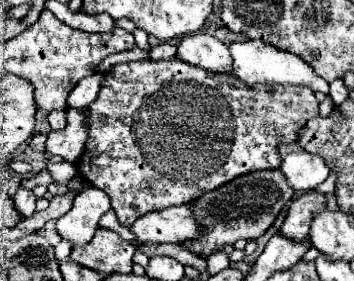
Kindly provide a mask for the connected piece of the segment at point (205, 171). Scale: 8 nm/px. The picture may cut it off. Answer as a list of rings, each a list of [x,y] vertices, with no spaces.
[[[170,58],[170,60],[162,60],[162,62],[154,62],[154,60],[142,60],[142,62],[128,62],[128,64],[116,64],[110,70],[110,76],[106,78],[106,82],[102,84],[98,98],[88,106],[90,108],[90,130],[88,130],[88,140],[86,140],[86,148],[82,158],[74,164],[78,174],[88,180],[90,184],[94,184],[96,188],[104,190],[110,200],[112,200],[112,208],[118,216],[118,220],[124,226],[130,226],[138,216],[152,212],[152,210],[160,210],[160,208],[168,208],[168,206],[180,206],[180,204],[188,204],[192,200],[196,200],[196,196],[218,188],[220,184],[226,184],[228,180],[234,180],[240,174],[248,174],[254,170],[268,170],[268,168],[280,168],[280,154],[278,154],[278,146],[280,142],[296,142],[298,140],[298,130],[314,116],[318,116],[318,100],[314,96],[314,92],[310,88],[270,88],[270,86],[256,86],[256,88],[248,88],[246,84],[240,84],[238,80],[232,80],[232,76],[228,74],[214,74],[214,72],[204,72],[202,68],[192,68],[190,64],[184,64],[182,60]]]

